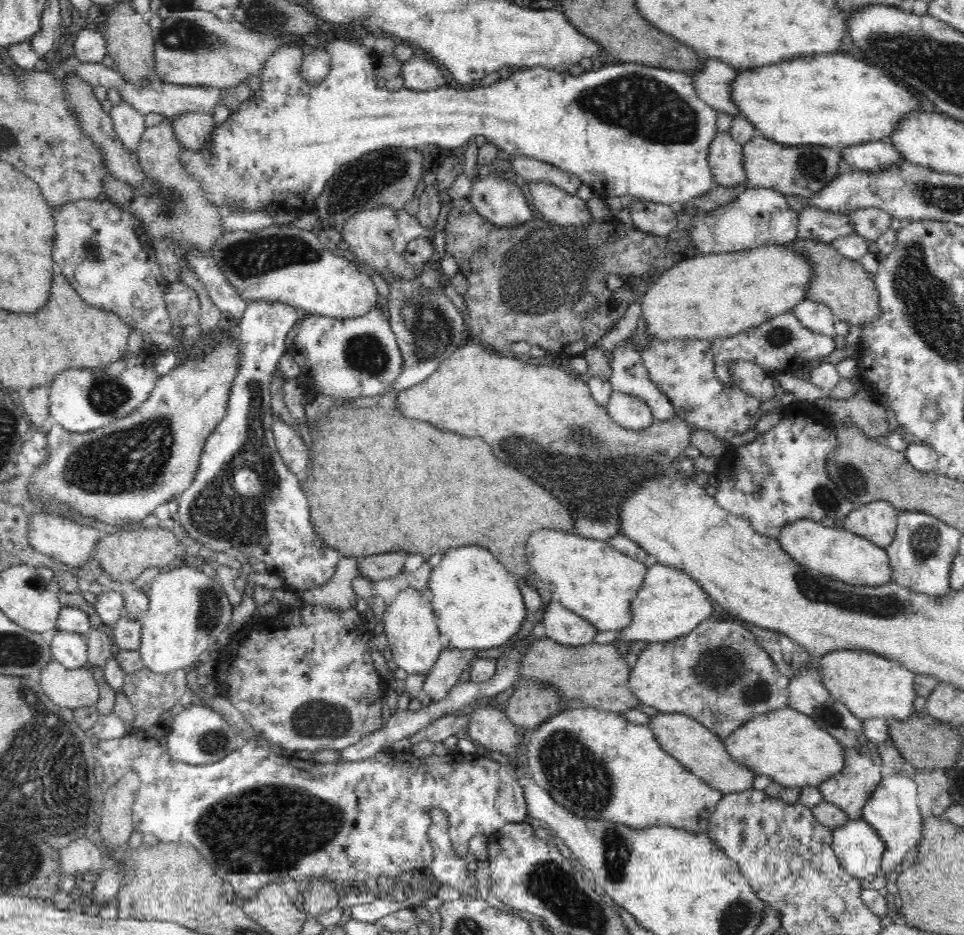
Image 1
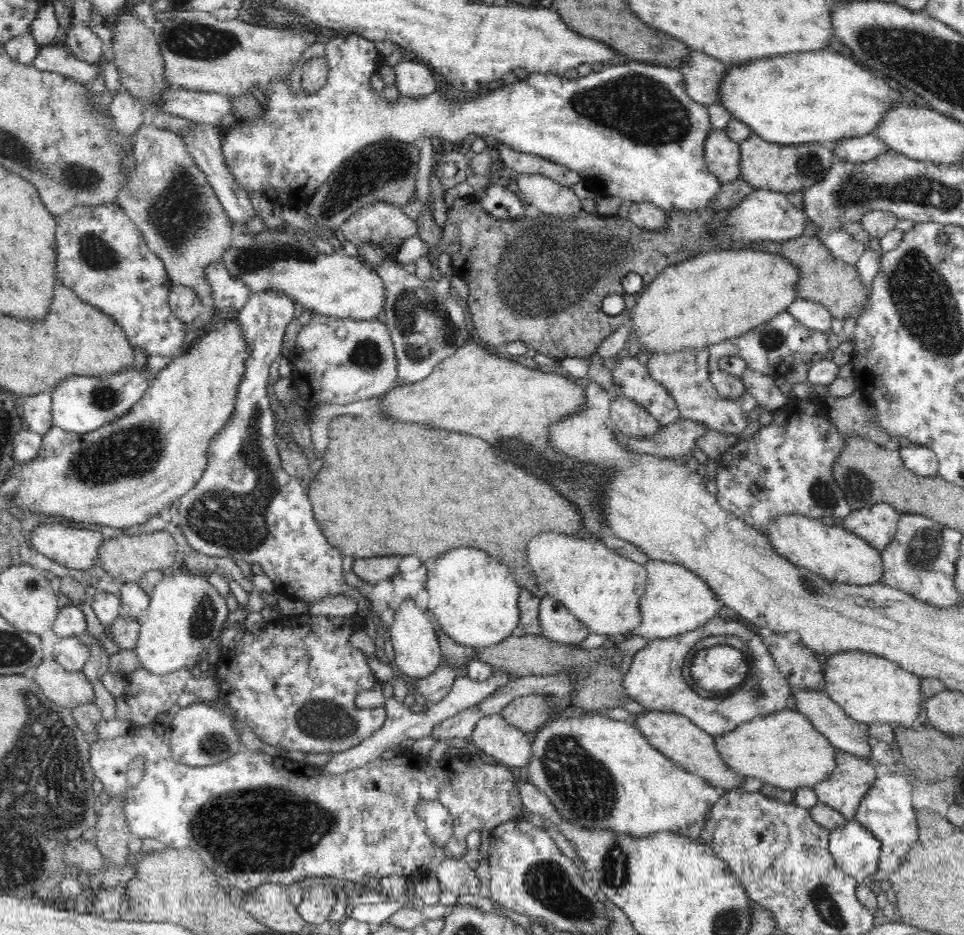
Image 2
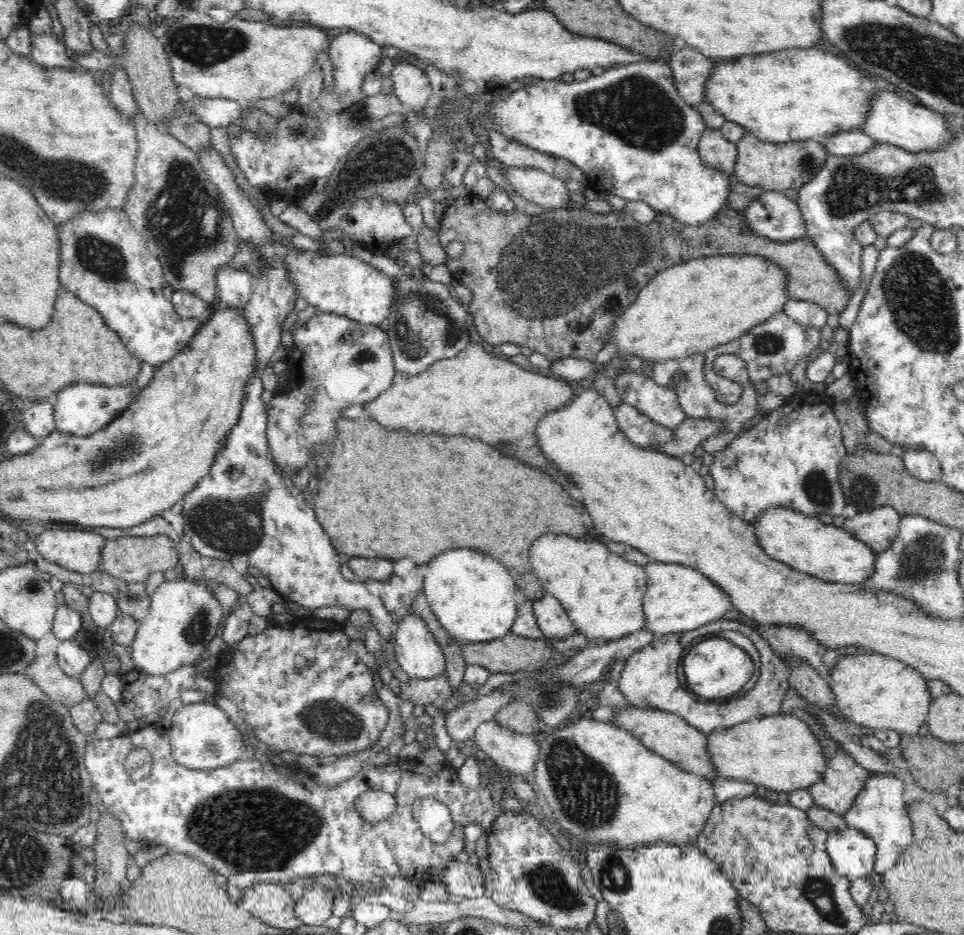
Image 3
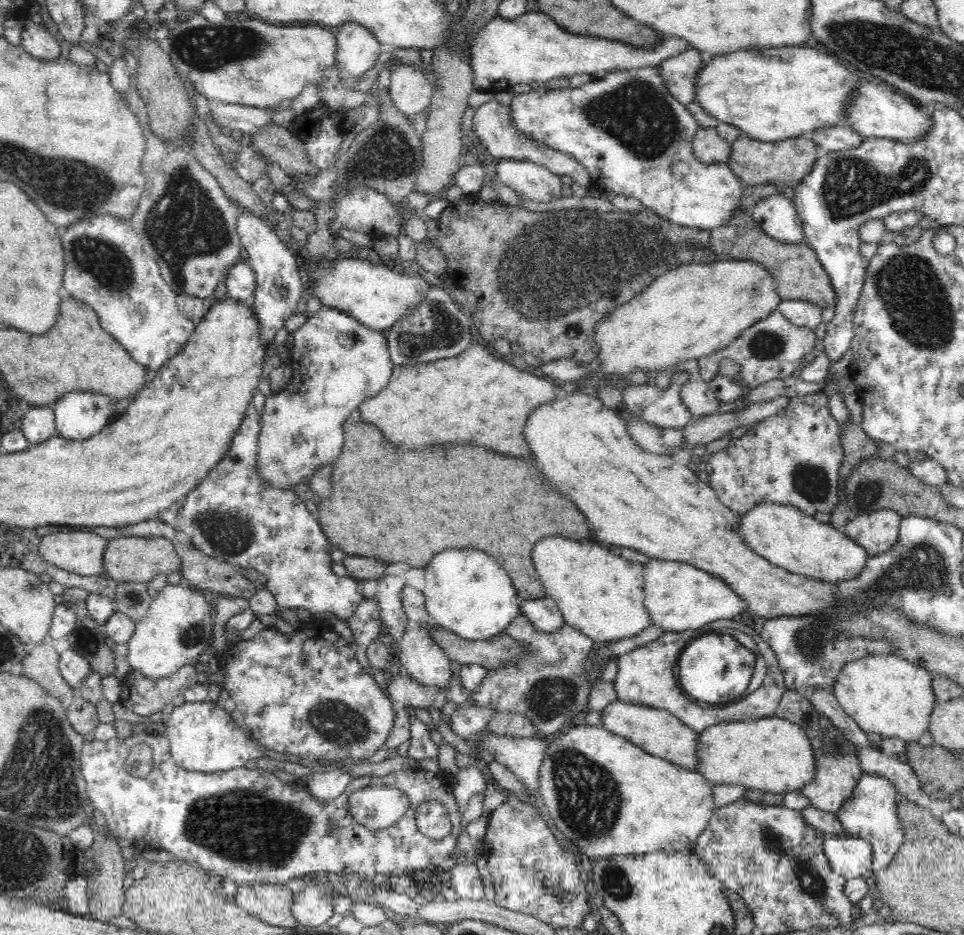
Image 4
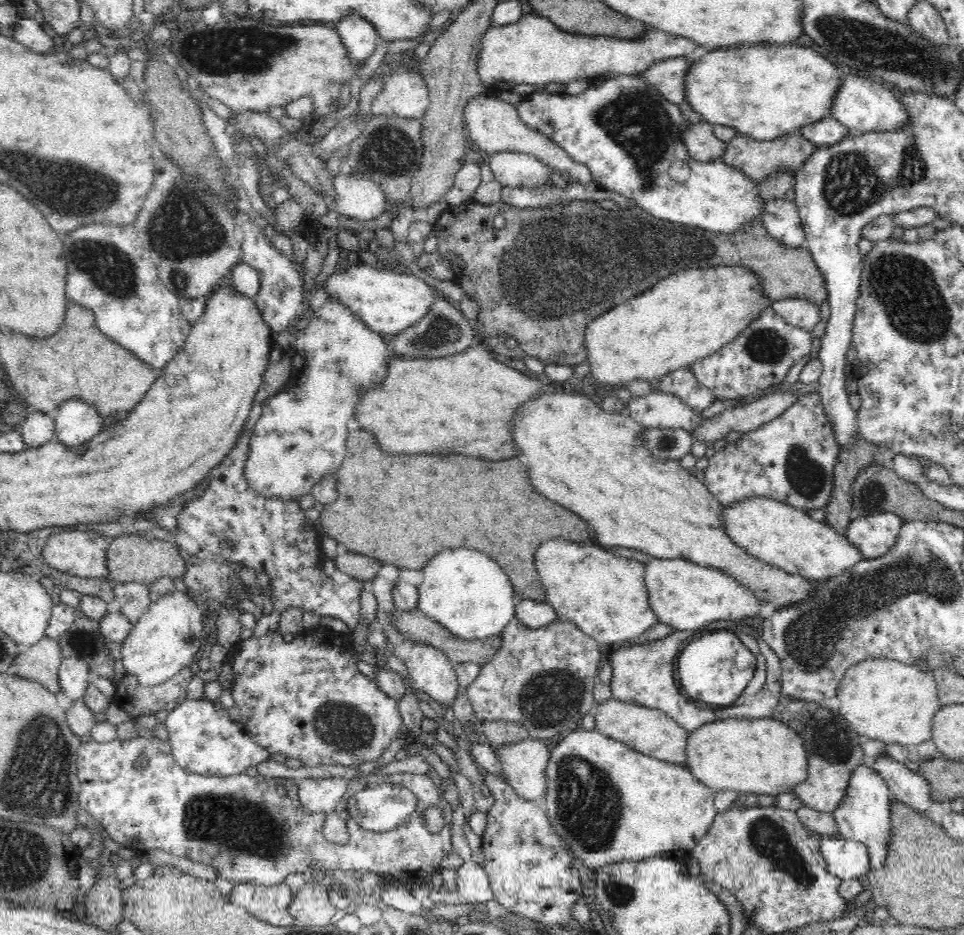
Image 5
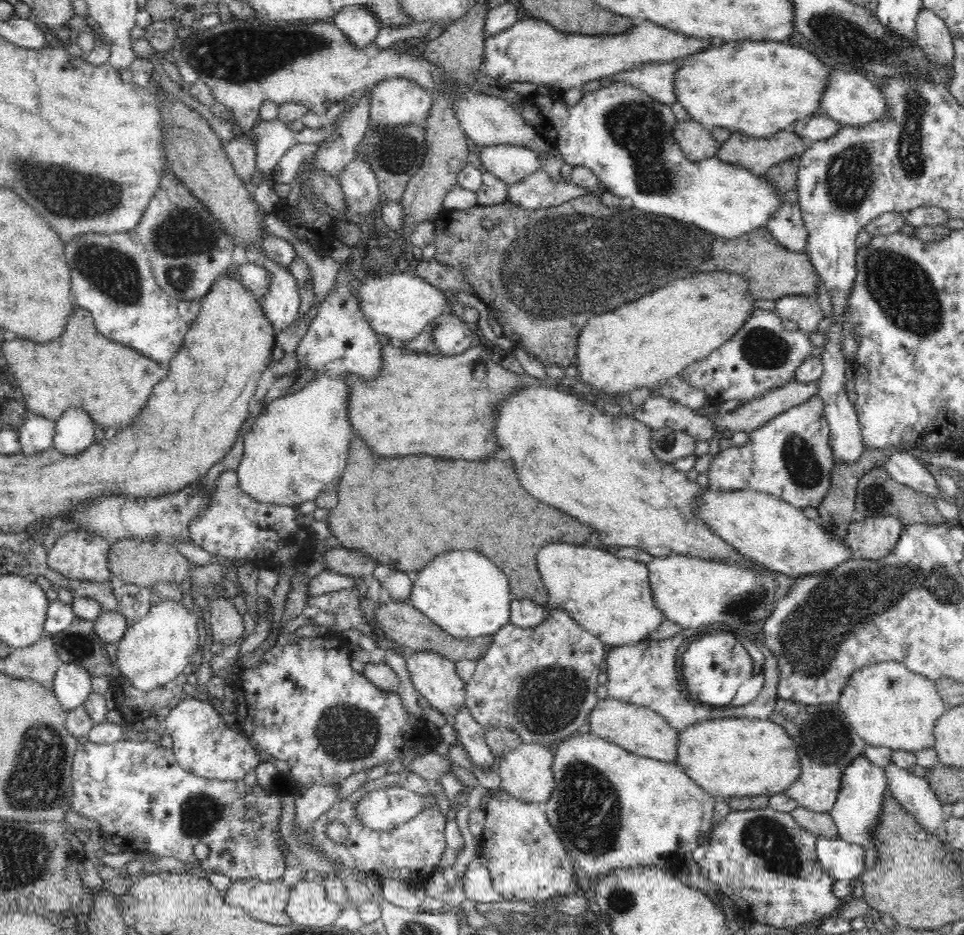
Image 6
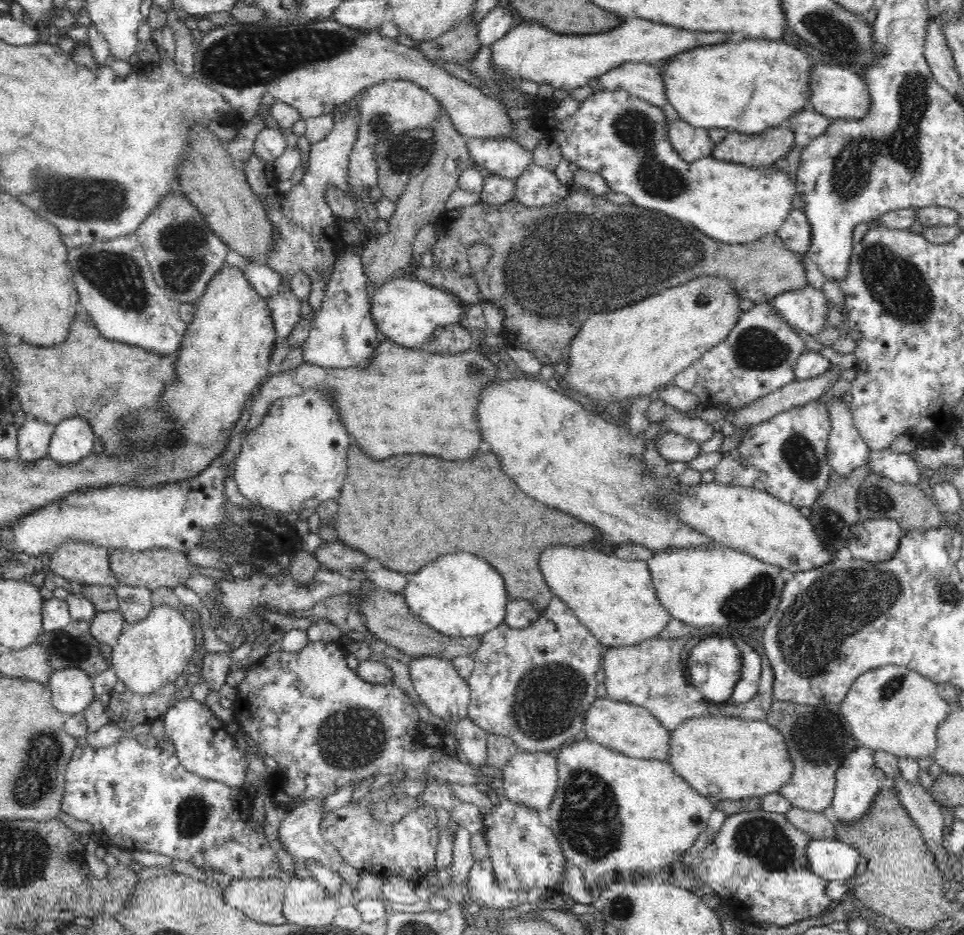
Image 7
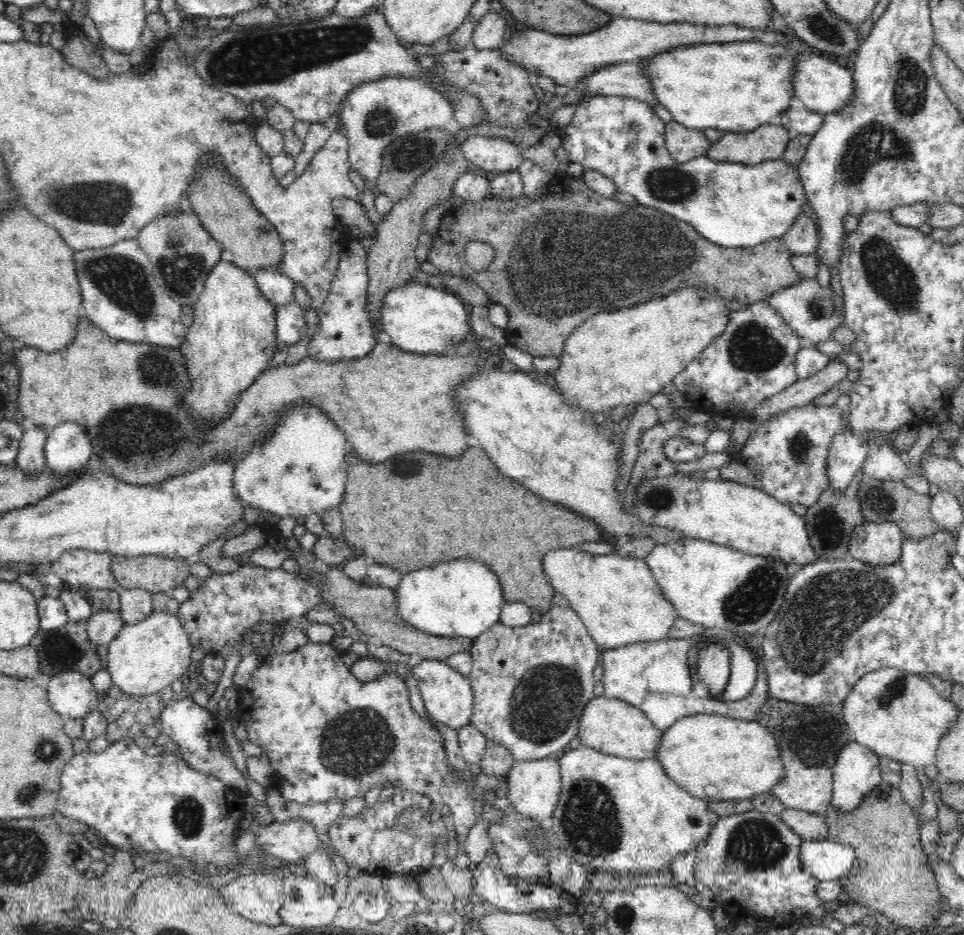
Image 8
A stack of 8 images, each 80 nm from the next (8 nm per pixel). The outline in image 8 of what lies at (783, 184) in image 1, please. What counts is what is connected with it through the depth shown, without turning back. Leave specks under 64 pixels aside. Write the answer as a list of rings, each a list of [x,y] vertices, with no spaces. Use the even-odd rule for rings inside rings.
[[[776,121],[768,122],[750,132],[724,131],[704,154],[716,161],[755,165],[781,158],[790,142],[788,131]]]

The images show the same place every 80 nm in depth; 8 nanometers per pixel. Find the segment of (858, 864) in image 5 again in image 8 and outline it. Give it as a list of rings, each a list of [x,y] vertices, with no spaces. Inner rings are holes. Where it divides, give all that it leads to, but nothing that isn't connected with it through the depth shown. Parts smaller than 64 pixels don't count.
[[[826,839],[802,841],[799,848],[800,865],[816,880],[843,881],[849,876],[856,853],[852,845]]]

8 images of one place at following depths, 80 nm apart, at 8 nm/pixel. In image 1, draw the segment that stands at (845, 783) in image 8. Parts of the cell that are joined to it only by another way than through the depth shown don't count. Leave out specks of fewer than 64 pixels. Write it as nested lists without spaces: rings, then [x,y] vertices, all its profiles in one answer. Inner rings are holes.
[[[907,774],[904,776],[888,776],[882,784],[873,791],[872,798],[864,805],[862,818],[880,833],[886,843],[882,866],[875,878],[871,879],[872,889],[880,890],[886,887],[886,881],[896,878],[901,873],[904,856],[922,842],[924,838],[924,816],[927,812],[918,803],[918,785]]]

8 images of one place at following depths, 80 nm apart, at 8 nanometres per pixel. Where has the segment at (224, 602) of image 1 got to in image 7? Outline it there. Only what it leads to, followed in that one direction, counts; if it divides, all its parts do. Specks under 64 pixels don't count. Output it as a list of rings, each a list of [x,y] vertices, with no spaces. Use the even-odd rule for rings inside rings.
[[[166,605],[153,608],[149,615],[140,622],[126,625],[122,634],[118,636],[116,644],[112,645],[110,665],[116,671],[119,688],[126,688],[138,694],[152,694],[168,684],[173,684],[180,674],[188,673],[191,670],[192,654],[194,654],[194,632],[192,624],[182,612]]]

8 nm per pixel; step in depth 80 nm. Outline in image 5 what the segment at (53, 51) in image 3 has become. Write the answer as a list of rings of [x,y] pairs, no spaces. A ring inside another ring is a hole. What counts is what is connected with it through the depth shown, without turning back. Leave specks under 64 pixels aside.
[[[22,15],[15,23],[15,28],[12,30],[10,37],[36,53],[48,53],[57,43],[57,40],[52,40],[44,32],[42,26],[36,20],[25,18]]]

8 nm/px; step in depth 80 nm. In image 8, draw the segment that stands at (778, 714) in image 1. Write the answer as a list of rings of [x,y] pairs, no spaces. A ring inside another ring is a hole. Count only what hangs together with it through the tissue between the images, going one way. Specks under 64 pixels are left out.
[[[716,714],[689,715],[668,726],[663,730],[654,759],[660,762],[672,781],[679,783],[684,790],[698,798],[707,798],[706,786],[714,786],[718,792],[709,797],[709,800],[716,802],[746,800],[756,794],[768,793],[783,780],[784,776],[778,743],[771,732],[768,732],[764,726],[760,726],[758,722],[742,722],[734,718],[722,718]]]

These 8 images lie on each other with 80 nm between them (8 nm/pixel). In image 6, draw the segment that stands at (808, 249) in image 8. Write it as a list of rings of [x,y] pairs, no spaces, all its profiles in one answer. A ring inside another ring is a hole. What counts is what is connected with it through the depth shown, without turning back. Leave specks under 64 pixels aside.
[[[785,202],[769,219],[767,229],[789,251],[804,251],[808,244],[808,229],[799,205]]]

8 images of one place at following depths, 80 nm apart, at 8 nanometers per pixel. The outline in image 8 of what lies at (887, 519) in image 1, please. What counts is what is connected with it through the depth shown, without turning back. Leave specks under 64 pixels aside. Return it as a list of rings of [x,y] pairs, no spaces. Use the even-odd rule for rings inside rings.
[[[868,522],[853,528],[849,552],[854,559],[872,566],[888,566],[901,557],[905,540],[894,522]]]

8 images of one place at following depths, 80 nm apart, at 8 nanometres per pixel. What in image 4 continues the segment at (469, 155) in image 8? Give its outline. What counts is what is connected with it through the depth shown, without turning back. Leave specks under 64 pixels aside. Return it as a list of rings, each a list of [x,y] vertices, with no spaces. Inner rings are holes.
[[[493,159],[495,180],[523,194],[534,202],[550,202],[562,194],[560,176],[532,161]]]

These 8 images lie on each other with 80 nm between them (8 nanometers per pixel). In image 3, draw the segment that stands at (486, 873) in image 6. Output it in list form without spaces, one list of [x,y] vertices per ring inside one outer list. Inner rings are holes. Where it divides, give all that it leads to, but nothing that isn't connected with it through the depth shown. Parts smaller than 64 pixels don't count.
[[[452,861],[444,868],[447,894],[458,897],[454,902],[483,895],[483,873],[478,863]]]

